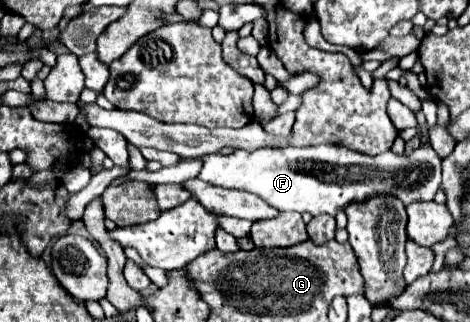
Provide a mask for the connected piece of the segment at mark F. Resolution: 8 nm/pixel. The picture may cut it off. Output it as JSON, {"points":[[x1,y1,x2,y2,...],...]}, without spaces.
{"points":[[316,145,256,151,238,149,230,155,212,153,200,159,202,171,198,179,218,187,250,191,278,211,308,211,312,215,336,215,336,209,344,209,352,201,364,201,372,193,392,193,400,197,404,205,420,199,432,201,442,183,442,159,428,145,418,147,410,155,394,155,392,151,386,151,370,157,334,145]]}

